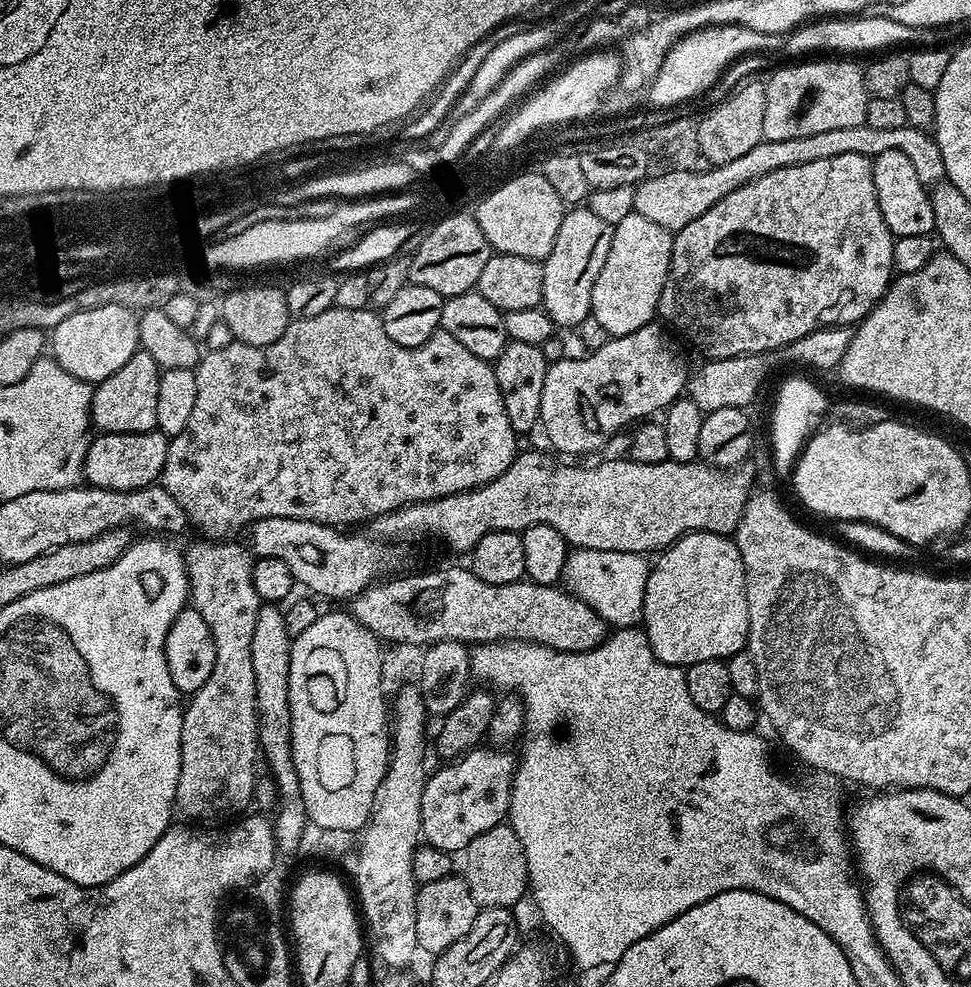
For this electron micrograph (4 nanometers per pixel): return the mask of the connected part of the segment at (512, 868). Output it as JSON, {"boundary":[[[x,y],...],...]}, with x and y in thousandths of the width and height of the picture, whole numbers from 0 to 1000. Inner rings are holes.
{"boundary":[[[520,833],[492,845],[492,849],[476,860],[476,867],[478,893],[484,902],[484,910],[488,910],[494,920],[527,920],[539,908],[541,911],[546,900],[542,865],[526,835]]]}

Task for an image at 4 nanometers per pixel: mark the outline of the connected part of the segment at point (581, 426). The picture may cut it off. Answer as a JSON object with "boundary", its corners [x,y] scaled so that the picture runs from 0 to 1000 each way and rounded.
{"boundary":[[[673,326],[653,334],[653,338],[629,341],[619,353],[601,359],[606,361],[598,365],[580,363],[573,368],[565,368],[562,391],[558,391],[556,430],[564,437],[565,448],[575,457],[585,462],[601,462],[605,458],[614,458],[642,430],[662,427],[676,419],[671,417],[683,418],[689,409],[701,404],[710,378],[704,377],[703,367],[696,362],[695,355],[680,337],[679,330],[679,327]]]}

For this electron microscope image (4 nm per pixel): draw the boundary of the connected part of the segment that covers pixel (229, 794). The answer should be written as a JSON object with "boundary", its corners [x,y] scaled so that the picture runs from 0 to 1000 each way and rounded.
{"boundary":[[[202,547],[195,553],[194,559],[188,560],[189,574],[194,576],[194,595],[196,597],[197,615],[212,626],[212,634],[216,634],[216,642],[220,646],[220,679],[212,691],[200,702],[197,702],[195,711],[189,717],[189,730],[187,732],[187,756],[185,757],[185,783],[183,784],[183,800],[181,801],[181,819],[189,822],[198,833],[222,833],[226,827],[239,827],[242,823],[250,824],[251,818],[261,814],[261,802],[266,787],[264,770],[266,774],[266,763],[268,760],[268,749],[266,748],[266,736],[268,729],[264,725],[264,696],[262,695],[262,674],[257,668],[257,650],[262,650],[262,630],[266,626],[266,618],[270,614],[268,603],[260,593],[260,573],[262,564],[250,550],[238,551],[235,547]]]}

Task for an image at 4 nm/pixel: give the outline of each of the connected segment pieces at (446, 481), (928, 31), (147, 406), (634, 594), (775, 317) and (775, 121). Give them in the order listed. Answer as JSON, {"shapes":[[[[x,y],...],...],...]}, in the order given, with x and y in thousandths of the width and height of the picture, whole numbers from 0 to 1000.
{"shapes":[[[[343,310],[332,318],[323,318],[323,322],[301,324],[286,347],[278,351],[240,347],[229,355],[217,355],[207,360],[200,376],[204,387],[200,419],[196,419],[192,436],[174,445],[171,472],[165,486],[172,498],[179,501],[179,509],[187,513],[195,528],[201,534],[203,531],[214,543],[235,543],[246,535],[254,536],[270,525],[307,525],[343,533],[363,533],[358,531],[367,531],[370,527],[382,529],[388,523],[420,511],[434,511],[463,501],[483,498],[485,494],[495,494],[516,482],[533,461],[533,439],[525,432],[525,424],[521,424],[521,411],[517,411],[510,372],[492,363],[492,359],[484,359],[472,342],[456,334],[451,334],[429,353],[410,351],[402,338],[398,338],[394,323],[382,311],[356,314]]],[[[893,14],[883,15],[881,18],[849,18],[843,22],[832,22],[827,26],[821,27],[806,42],[806,52],[812,53],[836,53],[832,55],[840,55],[843,49],[858,49],[861,55],[882,55],[877,53],[898,53],[894,55],[902,55],[907,51],[915,51],[918,45],[939,45],[935,47],[943,47],[951,43],[956,47],[964,47],[969,44],[968,28],[942,28],[941,26],[929,26],[929,22],[921,22],[917,18],[908,18],[907,16],[896,16]]],[[[142,355],[113,383],[95,395],[95,430],[103,438],[154,438],[163,428],[163,387],[166,373],[154,359]]],[[[594,555],[586,558],[583,568],[584,595],[589,603],[604,609],[628,634],[660,631],[663,623],[665,590],[669,571],[654,559],[629,559]]],[[[863,156],[859,160],[846,160],[843,164],[826,164],[822,168],[809,168],[760,188],[760,193],[748,197],[739,206],[731,209],[727,217],[715,221],[711,229],[693,238],[690,274],[682,290],[678,320],[681,325],[689,324],[722,357],[722,362],[743,365],[757,361],[795,359],[798,353],[799,356],[806,355],[814,347],[830,342],[830,338],[844,332],[844,326],[855,325],[855,320],[878,320],[883,326],[889,324],[905,308],[921,283],[920,246],[920,237],[912,229],[908,213],[904,209],[898,162],[895,159],[888,156]]],[[[836,59],[833,61],[836,61],[833,63],[833,65],[816,65],[813,67],[813,69],[803,69],[800,71],[799,74],[796,75],[795,78],[790,78],[789,81],[789,88],[787,91],[787,94],[789,95],[789,120],[785,120],[785,132],[787,133],[787,141],[789,142],[804,142],[805,140],[830,140],[830,136],[843,136],[847,134],[850,134],[851,132],[868,132],[870,130],[873,130],[875,128],[888,128],[891,126],[890,121],[892,120],[892,107],[894,106],[894,102],[896,100],[894,96],[894,92],[892,91],[892,87],[890,86],[890,71],[889,68],[884,64],[883,66],[881,65],[880,62],[881,60],[877,59],[857,59],[861,61],[840,61],[844,59]]]]}

